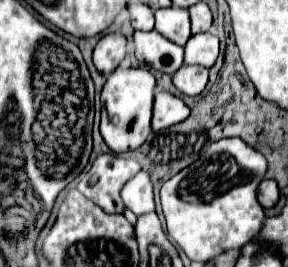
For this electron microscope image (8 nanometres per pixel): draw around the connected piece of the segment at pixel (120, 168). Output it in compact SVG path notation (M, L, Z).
M100 154L88 172L78 178L78 190L92 202L96 202L106 214L122 214L126 210L120 190L138 174L142 166L132 158L120 158L114 154Z

